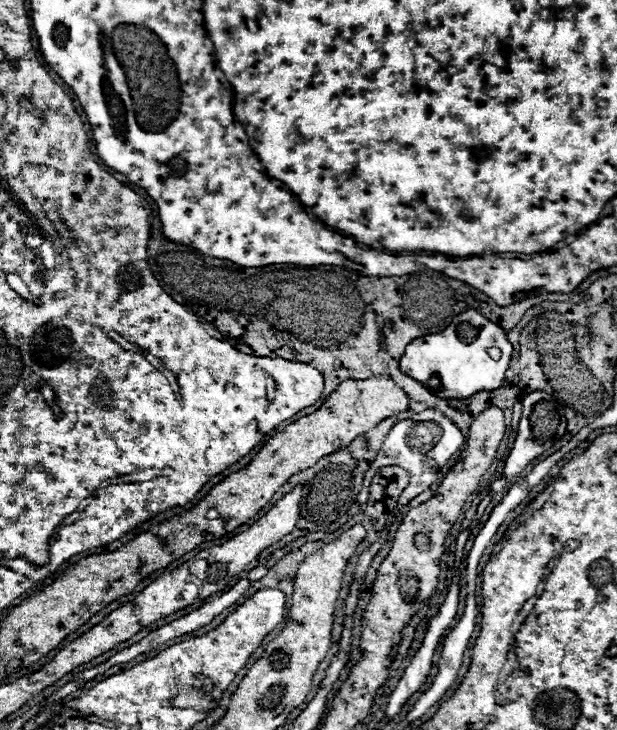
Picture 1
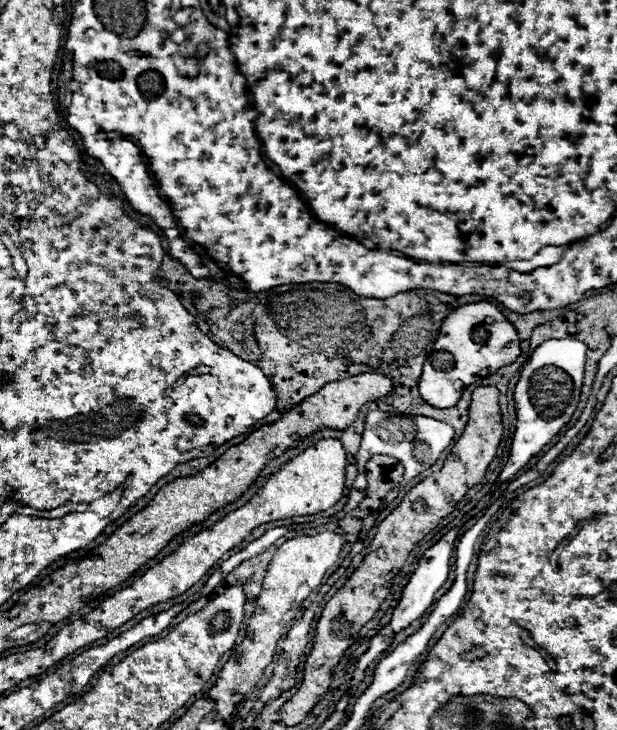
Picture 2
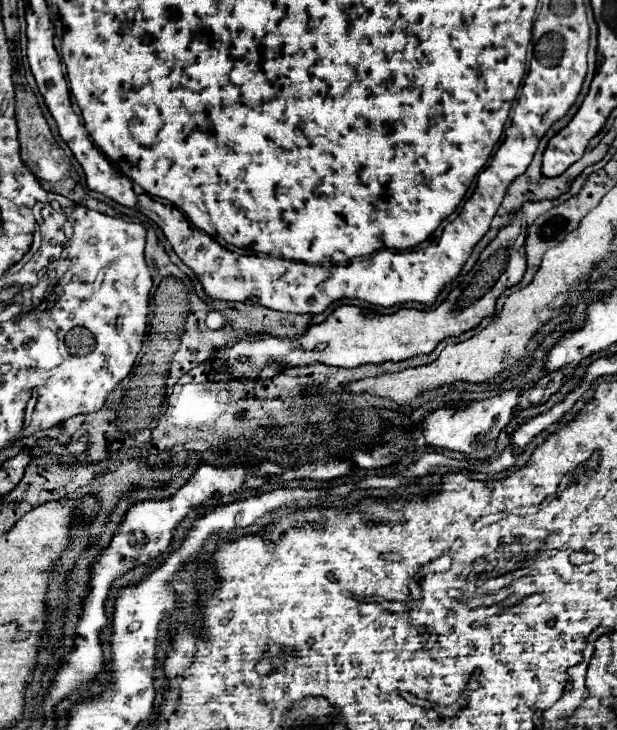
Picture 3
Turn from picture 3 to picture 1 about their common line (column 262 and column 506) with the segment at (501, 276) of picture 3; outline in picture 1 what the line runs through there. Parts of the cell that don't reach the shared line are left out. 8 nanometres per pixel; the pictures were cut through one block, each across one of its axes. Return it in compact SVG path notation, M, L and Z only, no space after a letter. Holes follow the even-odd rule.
M466 310L460 312L456 322L452 322L444 332L412 340L400 358L400 370L422 384L430 380L432 372L438 372L444 382L444 392L440 392L440 398L466 398L468 394L476 394L480 390L500 388L510 356L512 344L508 342L506 332L476 310ZM488 348L500 348L500 358L490 358Z

